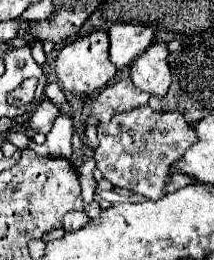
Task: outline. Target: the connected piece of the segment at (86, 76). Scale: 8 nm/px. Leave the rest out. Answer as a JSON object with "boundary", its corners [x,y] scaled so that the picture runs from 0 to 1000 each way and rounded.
{"boundary":[[[458,115],[290,185],[262,223],[262,285],[271,285],[290,338],[346,362],[439,362],[449,346],[486,338],[495,315],[523,308],[542,285],[542,262],[505,231],[505,131]]]}

